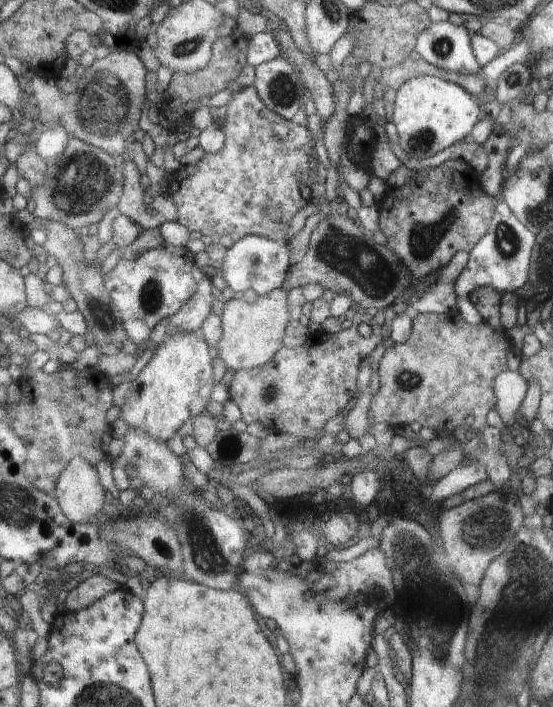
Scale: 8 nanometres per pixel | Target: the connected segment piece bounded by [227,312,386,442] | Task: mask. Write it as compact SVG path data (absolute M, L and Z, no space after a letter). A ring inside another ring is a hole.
M356 312L352 322L345 324L344 329L337 334L329 334L329 330L322 329L317 330L314 335L309 334L300 347L284 344L279 353L271 361L266 362L266 365L251 370L237 371L227 388L229 399L240 408L241 420L246 425L258 421L262 422L269 431L291 433L293 436L314 442L323 434L323 427L327 420L340 413L350 402L356 390L356 374L358 374L360 360L368 356L378 344L386 341L381 334L381 328L382 326L375 322L374 317L364 312ZM362 323L366 323L372 329L372 334L368 338L364 338L358 332L358 326Z

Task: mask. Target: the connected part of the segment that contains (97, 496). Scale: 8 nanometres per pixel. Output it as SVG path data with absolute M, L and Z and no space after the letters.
M77 457L59 479L56 498L72 523L94 522L104 504L106 488L102 486L102 472L85 457Z

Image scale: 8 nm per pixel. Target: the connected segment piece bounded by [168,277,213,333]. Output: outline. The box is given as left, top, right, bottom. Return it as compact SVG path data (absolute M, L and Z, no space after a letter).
M204 277L204 281L200 282L200 291L198 291L197 298L189 301L187 305L183 307L170 320L168 326L168 332L175 331L176 329L184 329L185 331L199 332L201 325L204 323L209 314L212 312L212 300L211 297L211 282Z

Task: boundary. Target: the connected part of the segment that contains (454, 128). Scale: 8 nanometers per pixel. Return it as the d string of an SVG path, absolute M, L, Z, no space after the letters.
M416 75L400 86L389 120L396 125L400 140L396 143L415 159L428 158L442 148L462 140L478 122L478 106L455 83L429 75Z

